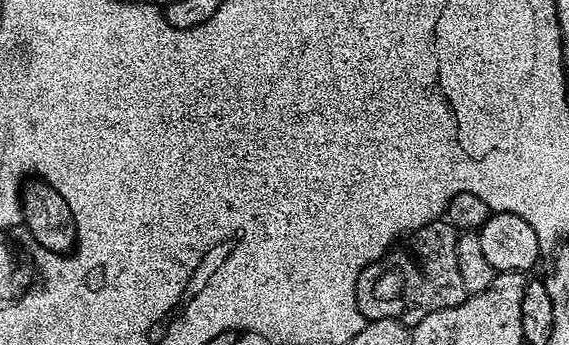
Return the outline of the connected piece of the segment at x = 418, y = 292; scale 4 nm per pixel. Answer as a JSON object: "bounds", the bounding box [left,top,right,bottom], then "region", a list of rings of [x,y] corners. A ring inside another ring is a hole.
{"bounds":[357,218,469,326],"region":[[[440,218],[410,233],[411,248],[388,251],[378,262],[367,264],[357,282],[357,302],[364,317],[368,321],[401,318],[404,324],[414,326],[421,318],[467,299],[469,294],[461,283],[461,270],[457,270],[459,237],[455,227]]]}

